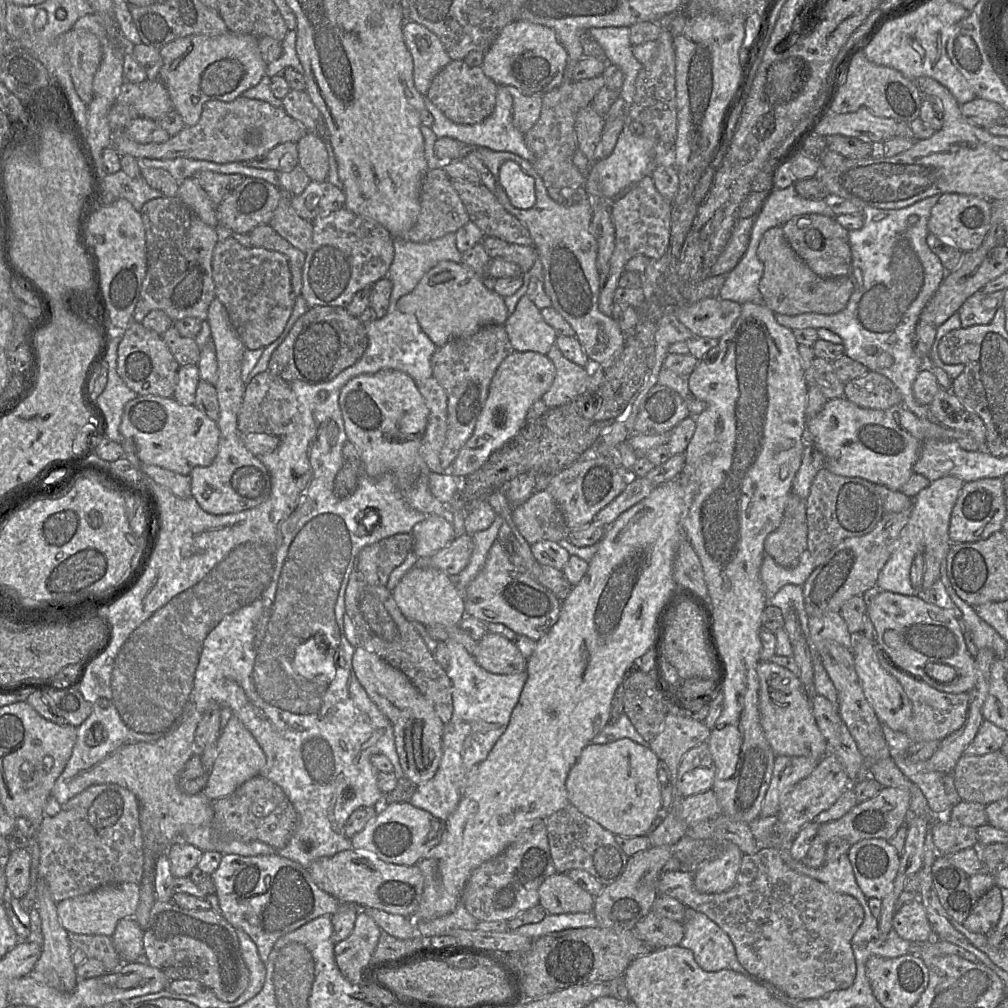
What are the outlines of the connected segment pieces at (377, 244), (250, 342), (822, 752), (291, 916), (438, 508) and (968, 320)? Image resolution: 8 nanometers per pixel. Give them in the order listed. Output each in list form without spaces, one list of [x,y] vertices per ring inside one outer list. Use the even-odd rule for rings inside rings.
[[[346,207],[312,222],[313,235],[305,252],[302,296],[308,307],[344,307],[365,287],[387,277],[394,258],[392,236],[378,222],[359,216]]]
[[[233,238],[219,240],[212,256],[216,297],[223,303],[247,349],[267,347],[284,331],[296,297],[287,257],[265,248],[246,248]]]
[[[760,661],[756,670],[760,723],[774,754],[804,756],[820,761],[827,754],[827,743],[812,714],[809,693],[799,678],[788,669],[769,661]]]
[[[226,854],[223,855],[220,861],[218,868],[211,874],[211,878],[214,882],[216,893],[215,895],[218,898],[219,907],[221,910],[221,915],[225,918],[225,920],[231,924],[235,929],[242,929],[256,944],[260,959],[263,963],[266,963],[269,955],[272,951],[273,945],[277,939],[284,936],[285,934],[296,930],[297,928],[301,927],[302,925],[320,917],[323,915],[333,915],[335,914],[340,908],[344,908],[346,905],[355,905],[349,903],[342,903],[332,895],[326,893],[322,889],[320,889],[317,884],[312,879],[311,875],[309,874],[308,870],[301,866],[299,863],[281,857],[277,854],[274,855],[261,855],[261,856],[250,856],[245,857],[237,854]]]
[[[383,370],[349,380],[341,389],[339,407],[347,438],[357,448],[367,477],[391,477],[413,509],[428,515],[449,518],[447,507],[429,489],[431,471],[419,450],[428,423],[429,409],[415,381],[405,372]]]
[[[1004,291],[993,293],[976,292],[959,308],[962,328],[989,324],[996,311],[1003,306]]]

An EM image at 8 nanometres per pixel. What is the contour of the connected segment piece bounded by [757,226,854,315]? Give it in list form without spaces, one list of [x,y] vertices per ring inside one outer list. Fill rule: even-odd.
[[[779,226],[768,229],[762,235],[757,256],[764,266],[759,291],[763,296],[764,304],[775,314],[834,315],[846,308],[854,292],[854,284],[848,276],[823,278],[813,272],[791,248]]]

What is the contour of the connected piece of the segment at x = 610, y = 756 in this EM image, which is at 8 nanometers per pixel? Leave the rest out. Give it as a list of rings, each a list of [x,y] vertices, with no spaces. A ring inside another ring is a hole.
[[[629,738],[606,744],[590,743],[583,749],[566,779],[570,805],[614,835],[647,835],[654,820],[663,813],[658,761],[649,747]]]

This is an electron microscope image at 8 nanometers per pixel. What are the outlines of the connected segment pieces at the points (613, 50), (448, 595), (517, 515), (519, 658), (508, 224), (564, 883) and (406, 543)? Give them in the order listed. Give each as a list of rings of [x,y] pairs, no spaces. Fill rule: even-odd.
[[[591,27],[589,29],[592,36],[596,39],[596,41],[603,48],[608,64],[615,64],[623,72],[624,80],[620,89],[619,97],[622,98],[625,102],[625,113],[623,118],[627,119],[627,113],[632,105],[633,98],[635,95],[635,83],[637,76],[640,70],[643,67],[643,64],[640,63],[632,52],[632,44],[630,42],[630,29],[629,27]]]
[[[414,566],[401,578],[391,593],[401,613],[410,622],[418,622],[424,626],[458,626],[466,615],[463,599],[454,579],[438,569]]]
[[[546,489],[515,506],[512,519],[529,545],[542,540],[559,542],[568,533],[562,513]]]
[[[489,631],[471,654],[477,664],[494,674],[516,674],[526,670],[527,659],[509,639]]]
[[[451,179],[469,219],[485,236],[499,238],[508,244],[534,246],[527,228],[499,202],[496,195],[481,184]]]
[[[555,873],[538,889],[539,904],[549,914],[592,912],[595,897],[574,882],[567,873]]]
[[[396,534],[364,547],[358,554],[358,572],[375,586],[386,586],[391,572],[413,550],[411,534]]]

